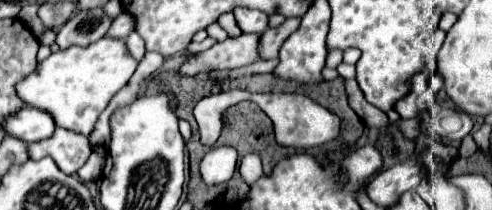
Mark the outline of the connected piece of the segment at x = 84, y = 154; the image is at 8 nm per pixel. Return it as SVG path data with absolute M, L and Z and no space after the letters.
M58 127L56 133L50 139L32 143L28 147L28 151L30 151L30 159L52 157L54 163L64 173L72 175L88 161L90 153L92 153L92 147L90 147L88 137Z

